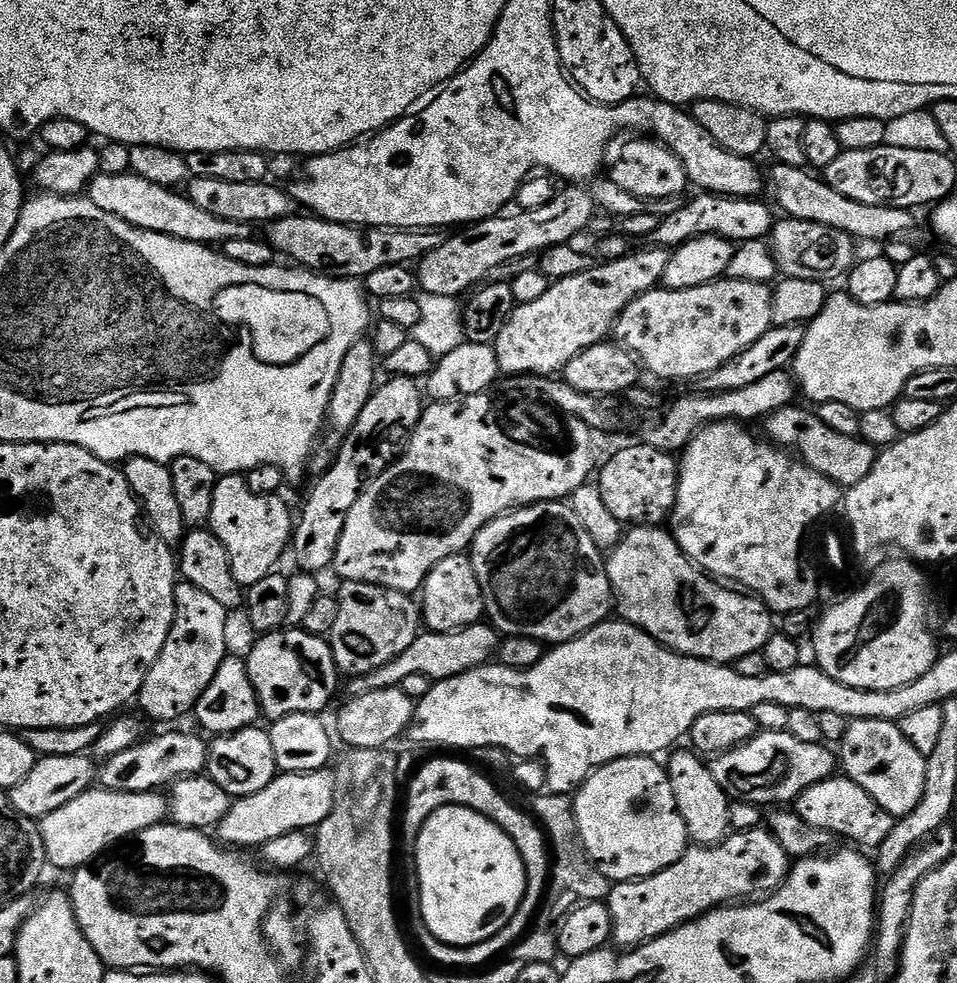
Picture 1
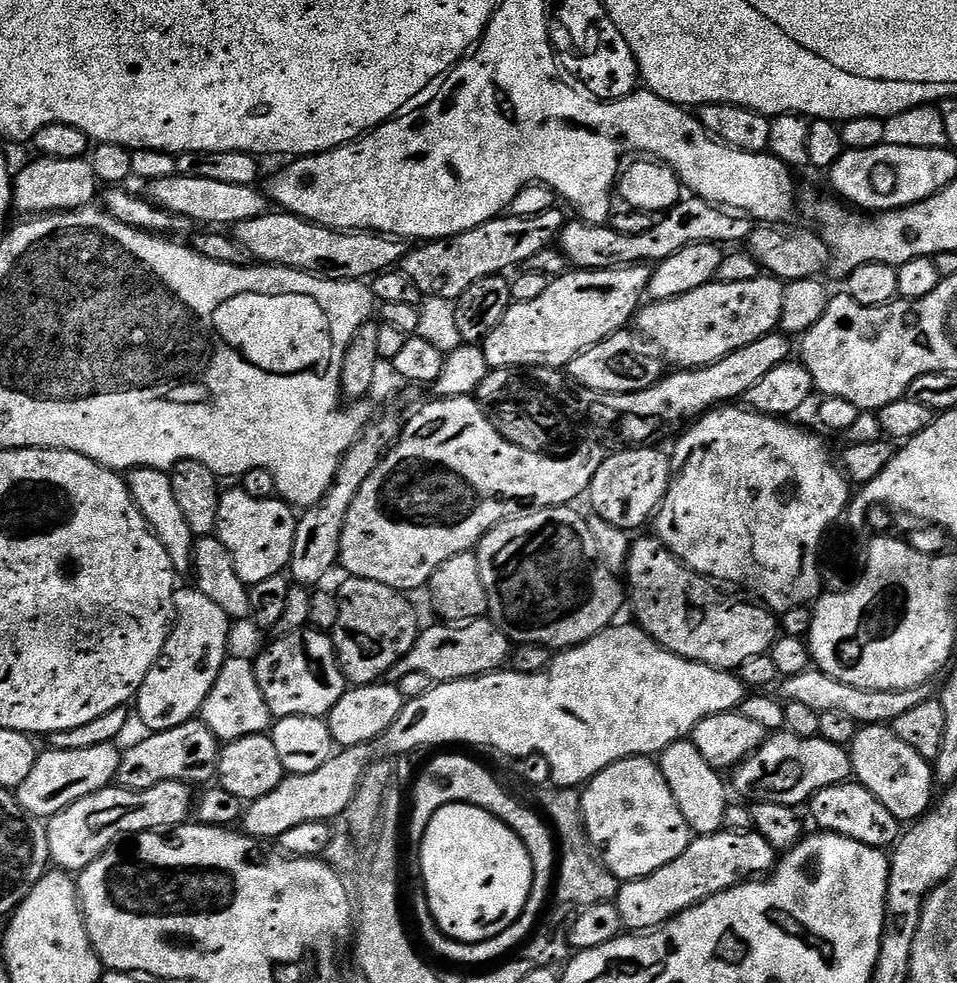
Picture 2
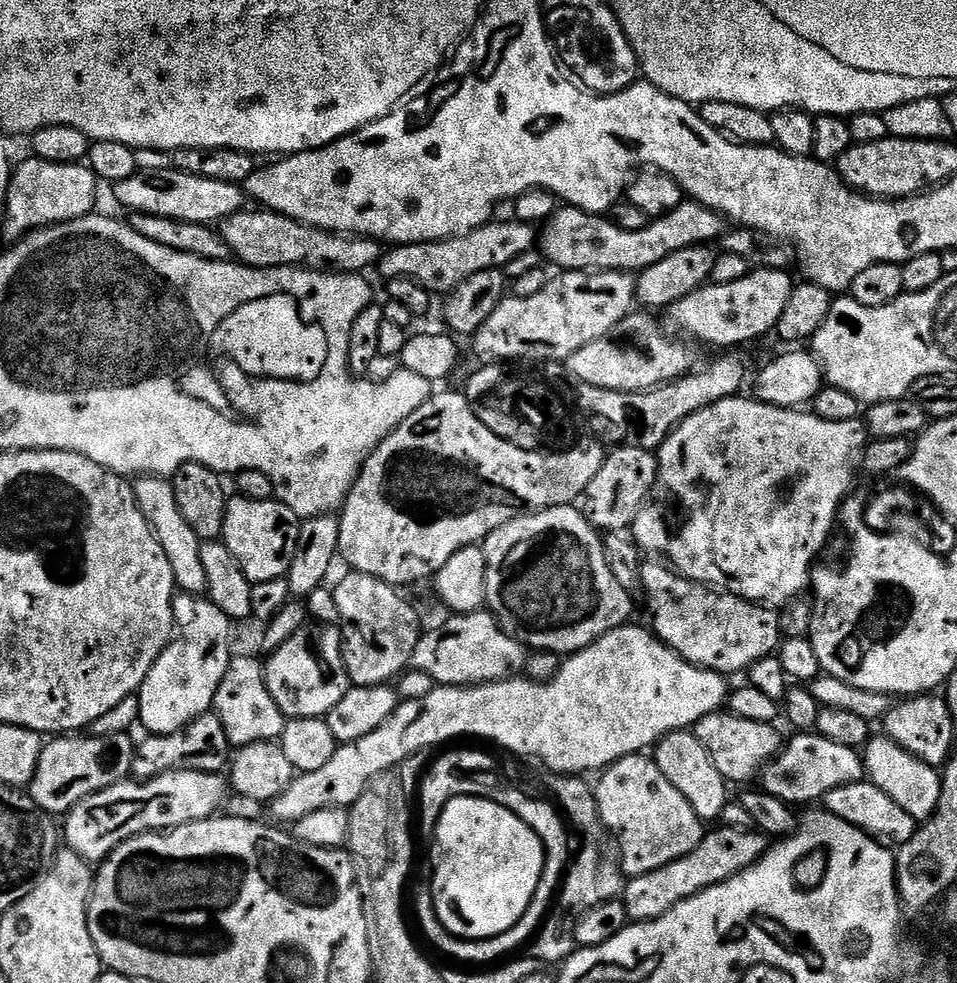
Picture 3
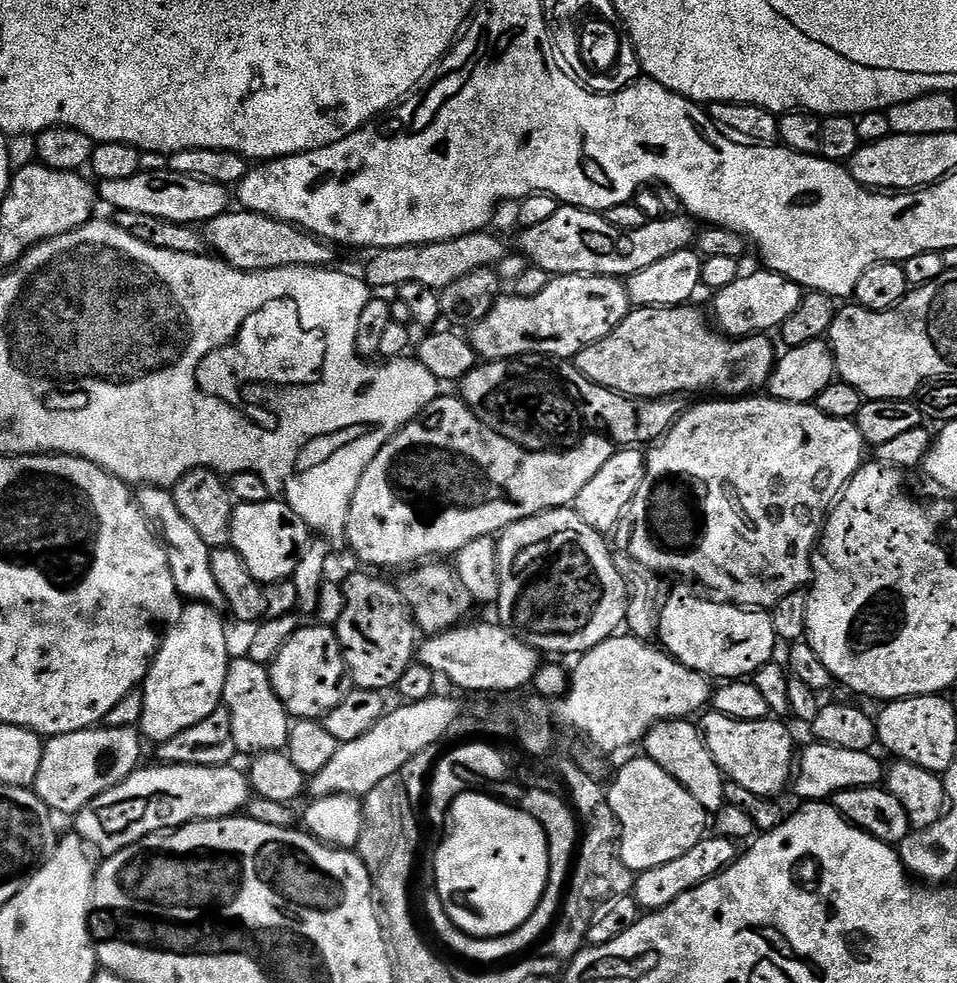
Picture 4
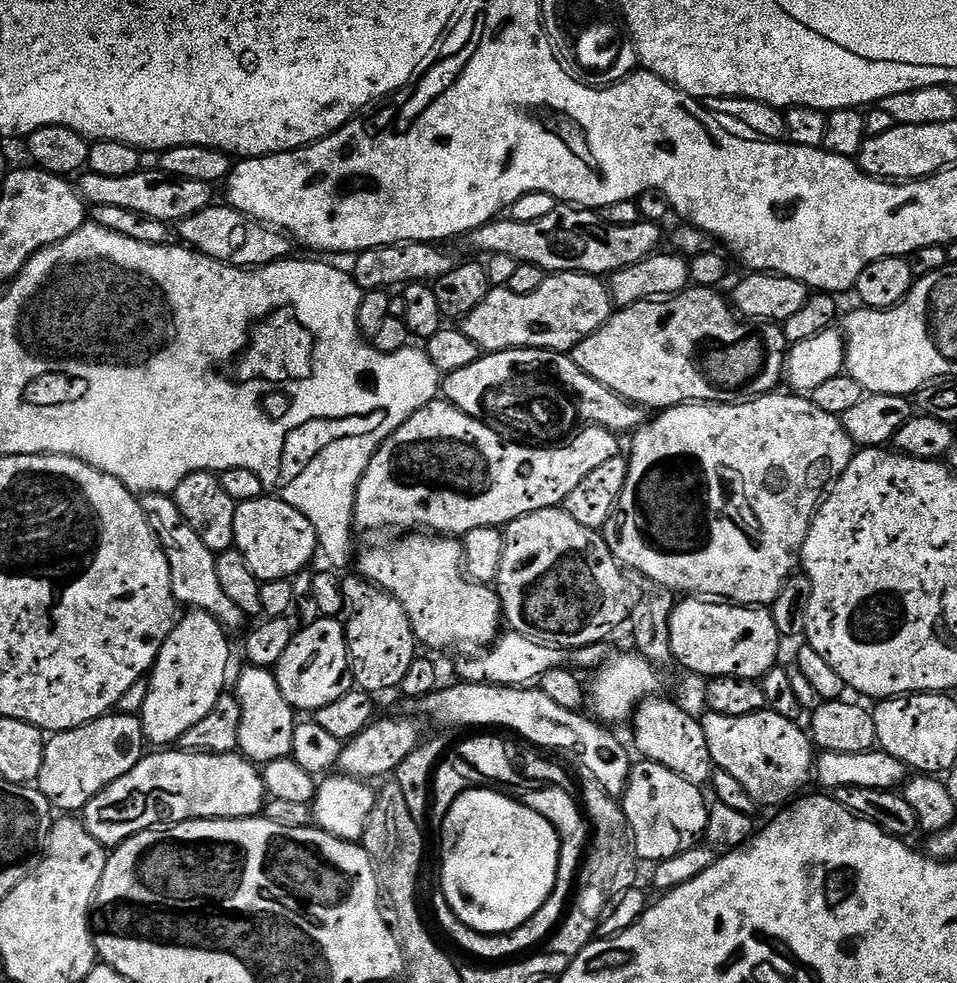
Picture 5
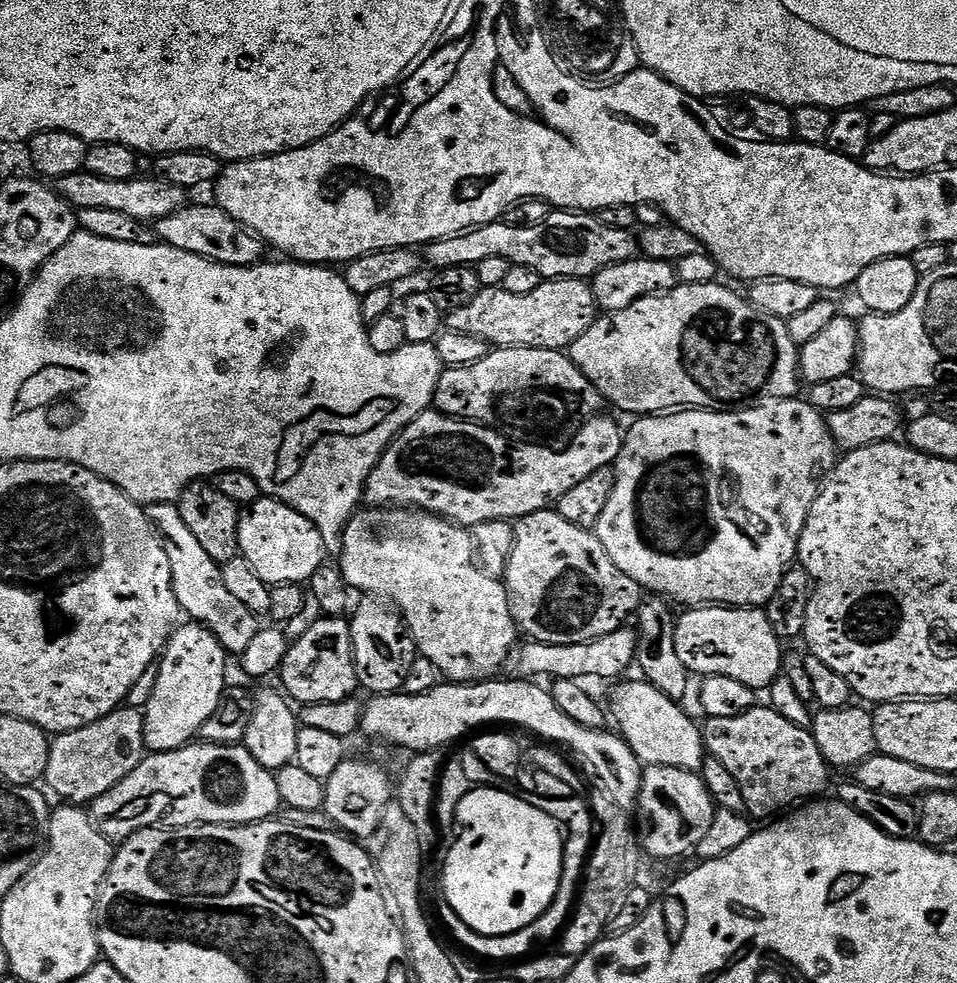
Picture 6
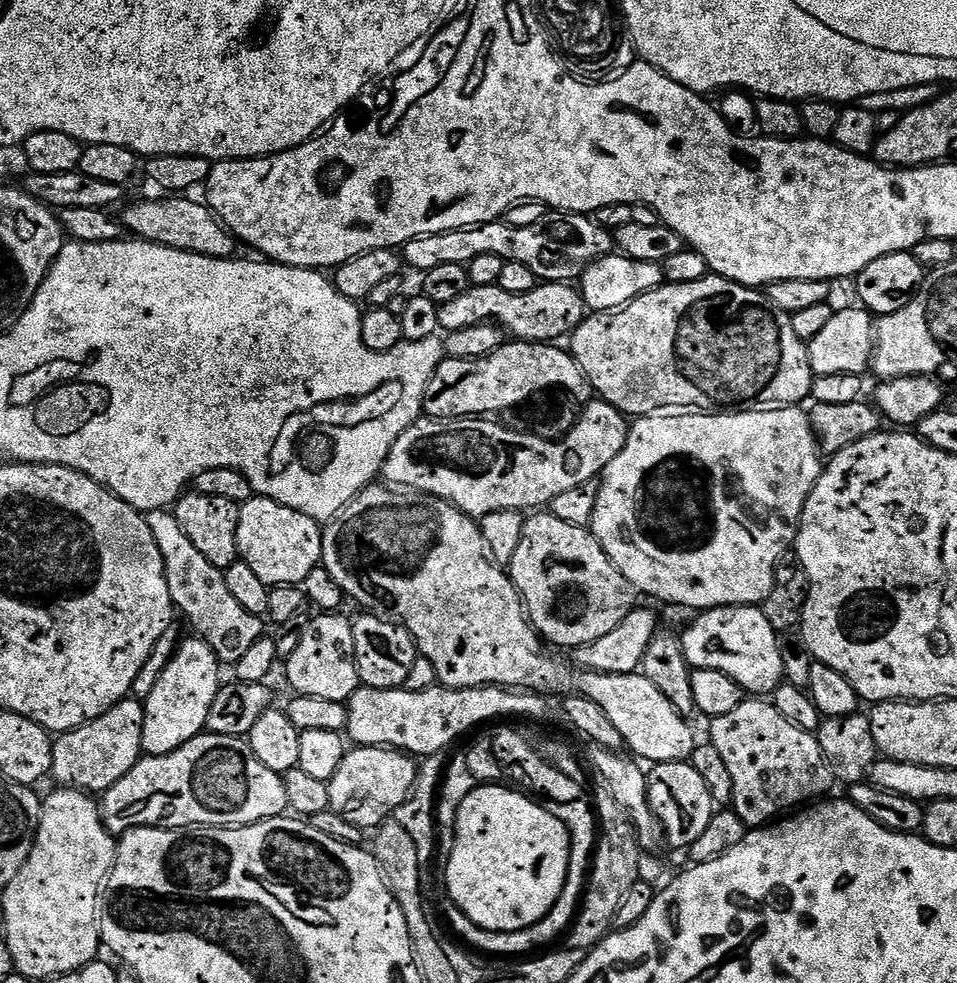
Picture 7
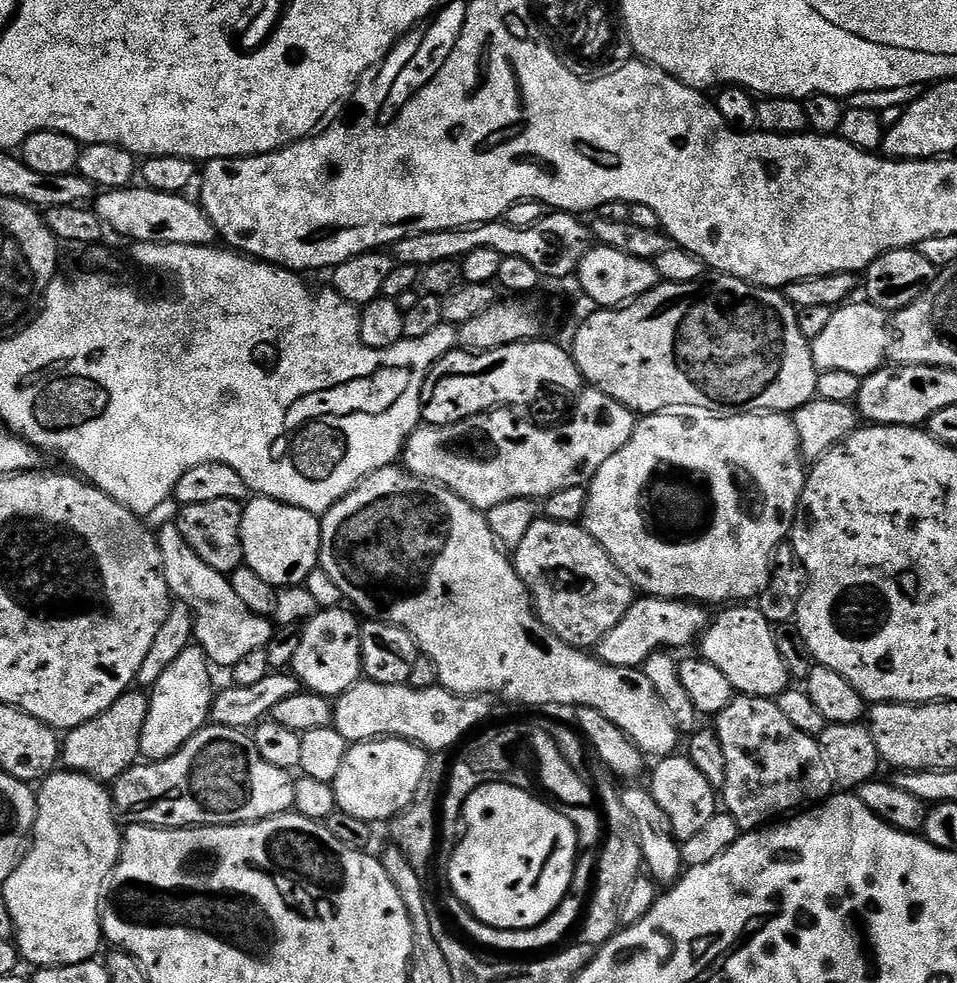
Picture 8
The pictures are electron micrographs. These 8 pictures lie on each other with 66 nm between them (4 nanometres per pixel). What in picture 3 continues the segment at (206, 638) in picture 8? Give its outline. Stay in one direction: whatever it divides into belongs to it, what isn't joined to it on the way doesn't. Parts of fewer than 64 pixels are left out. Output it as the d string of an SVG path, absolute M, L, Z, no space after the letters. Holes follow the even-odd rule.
M141 476L132 484L132 493L162 550L166 550L166 559L170 562L170 570L174 570L177 589L184 594L207 593L206 573L202 567L200 553L202 541L198 534L194 534L194 530L190 530L186 518L182 518L182 510L178 510L178 501L174 499L171 479L163 476Z

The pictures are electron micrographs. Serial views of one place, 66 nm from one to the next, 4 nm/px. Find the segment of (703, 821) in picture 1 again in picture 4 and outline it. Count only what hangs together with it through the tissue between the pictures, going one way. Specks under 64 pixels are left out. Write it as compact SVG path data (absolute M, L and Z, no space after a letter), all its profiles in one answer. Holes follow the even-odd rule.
M691 719L663 720L660 724L653 724L642 741L642 748L649 760L658 762L658 766L662 766L670 778L686 786L709 814L724 807L726 777L720 771L718 762L714 762L714 754L710 754L699 727Z

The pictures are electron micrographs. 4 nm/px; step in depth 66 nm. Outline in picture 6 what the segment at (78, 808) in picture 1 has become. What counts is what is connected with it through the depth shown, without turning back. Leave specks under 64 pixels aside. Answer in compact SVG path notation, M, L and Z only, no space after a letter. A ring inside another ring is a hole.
M193 742L187 744L185 748L179 748L173 752L157 752L145 755L144 761L135 768L122 782L118 782L106 794L102 794L96 800L91 801L90 815L101 834L107 840L113 842L123 842L143 828L151 828L163 822L170 828L191 828L193 824L226 824L229 826L243 826L246 824L256 824L259 820L266 820L275 817L281 811L282 805L278 794L278 782L275 775L269 769L263 768L254 757L248 753L248 749L240 744L205 744L203 742Z

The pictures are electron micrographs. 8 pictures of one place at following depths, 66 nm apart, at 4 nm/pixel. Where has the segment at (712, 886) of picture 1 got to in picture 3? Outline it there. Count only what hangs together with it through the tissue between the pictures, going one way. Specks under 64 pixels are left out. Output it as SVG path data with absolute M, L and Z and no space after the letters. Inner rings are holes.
M723 826L717 828L717 832L709 831L705 834L702 842L698 842L698 846L694 846L694 850L690 850L690 854L686 854L658 870L650 870L641 876L631 877L625 883L622 899L628 911L629 921L657 920L662 914L666 914L666 910L678 906L678 902L714 886L718 882L726 882L726 878L746 870L770 847L769 841L755 830L739 832Z

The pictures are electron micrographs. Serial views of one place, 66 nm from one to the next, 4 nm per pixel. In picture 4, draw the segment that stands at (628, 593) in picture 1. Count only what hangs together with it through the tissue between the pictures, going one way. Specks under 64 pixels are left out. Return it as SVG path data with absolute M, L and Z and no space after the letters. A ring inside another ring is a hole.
M669 591L658 633L663 651L682 666L709 678L717 676L720 682L751 677L762 666L773 663L778 637L771 611L753 610L731 602L719 603Z

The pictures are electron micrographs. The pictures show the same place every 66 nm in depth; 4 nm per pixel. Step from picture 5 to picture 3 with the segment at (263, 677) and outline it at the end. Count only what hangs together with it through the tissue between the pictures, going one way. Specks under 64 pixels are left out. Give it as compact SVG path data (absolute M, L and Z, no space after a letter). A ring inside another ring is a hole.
M233 655L222 678L222 686L218 686L214 711L222 726L226 726L226 738L233 749L245 748L254 742L279 741L284 732L284 711L278 706L278 702L274 702L266 686L263 663L252 656Z

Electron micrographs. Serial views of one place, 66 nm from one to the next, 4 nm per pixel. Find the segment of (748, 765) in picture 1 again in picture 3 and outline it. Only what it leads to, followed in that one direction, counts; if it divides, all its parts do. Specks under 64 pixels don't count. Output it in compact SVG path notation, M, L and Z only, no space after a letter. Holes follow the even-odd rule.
M796 734L793 740L783 745L775 758L765 766L762 773L763 791L774 794L774 798L784 800L787 804L812 804L823 801L830 790L838 786L859 784L865 779L863 755L850 746L838 746L830 738L818 734Z

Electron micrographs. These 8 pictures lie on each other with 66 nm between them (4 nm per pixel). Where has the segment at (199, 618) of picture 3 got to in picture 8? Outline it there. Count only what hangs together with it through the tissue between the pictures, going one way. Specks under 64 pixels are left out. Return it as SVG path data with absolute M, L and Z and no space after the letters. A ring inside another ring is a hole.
M190 646L178 654L177 660L165 670L162 678L152 685L140 743L140 754L145 761L155 762L173 756L194 733L209 723L214 695L211 671L208 655L200 647Z

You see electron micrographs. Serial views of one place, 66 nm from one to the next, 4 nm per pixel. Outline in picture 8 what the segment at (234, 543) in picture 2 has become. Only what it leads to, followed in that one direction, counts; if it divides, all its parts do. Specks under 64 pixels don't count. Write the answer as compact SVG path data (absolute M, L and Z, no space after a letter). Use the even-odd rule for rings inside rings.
M253 495L243 505L243 510L244 564L274 590L301 587L320 562L321 517L298 506L258 495Z

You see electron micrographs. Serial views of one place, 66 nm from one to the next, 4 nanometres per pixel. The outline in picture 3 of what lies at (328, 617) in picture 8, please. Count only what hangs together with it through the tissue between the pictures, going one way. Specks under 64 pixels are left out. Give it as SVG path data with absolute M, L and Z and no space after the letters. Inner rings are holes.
M305 626L302 630L298 630L298 634L294 634L294 638L282 642L282 646L278 646L278 650L271 653L267 659L263 661L266 686L270 690L274 702L278 702L278 706L284 711L285 717L327 717L328 712L334 710L334 706L338 706L338 702L342 702L342 698L348 693L350 681L340 653L339 627Z

